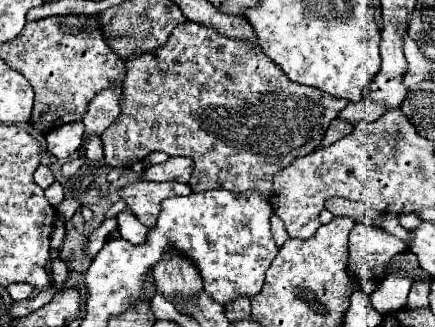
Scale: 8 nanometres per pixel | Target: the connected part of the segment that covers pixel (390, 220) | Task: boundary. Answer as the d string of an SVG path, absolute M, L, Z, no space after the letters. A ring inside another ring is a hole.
M383 215L383 221L381 221L381 227L387 229L387 233L395 233L395 237L403 239L407 245L409 245L409 237L407 237L407 229L403 229L399 223L397 223L397 215Z

